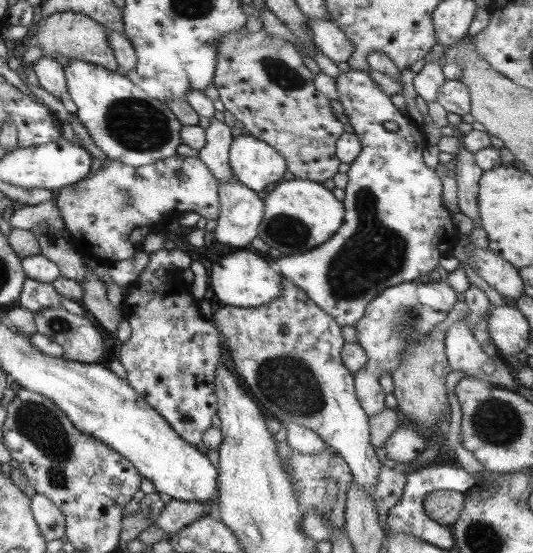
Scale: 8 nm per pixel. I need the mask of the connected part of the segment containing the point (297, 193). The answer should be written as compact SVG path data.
M310 179L282 180L263 201L264 214L257 236L280 255L302 254L324 244L338 232L345 215L343 202L322 183Z

